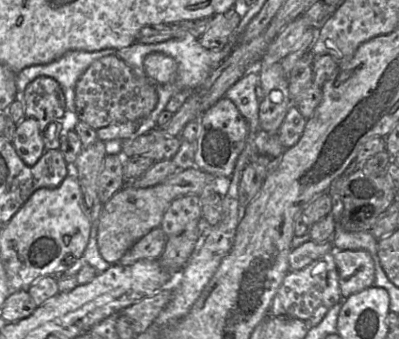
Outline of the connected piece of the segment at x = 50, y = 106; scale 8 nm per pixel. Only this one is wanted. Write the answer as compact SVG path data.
M42 76L35 78L20 97L25 116L34 118L43 132L46 127L58 121L65 113L64 93L56 80Z

